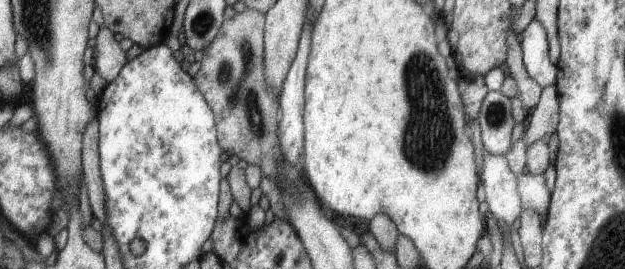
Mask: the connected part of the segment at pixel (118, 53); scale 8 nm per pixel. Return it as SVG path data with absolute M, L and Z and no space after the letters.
M105 24L98 31L95 49L96 59L94 59L93 68L106 81L105 85L107 86L126 65L127 51L122 49L120 42L116 41L114 33Z

